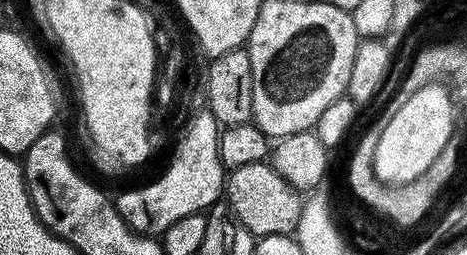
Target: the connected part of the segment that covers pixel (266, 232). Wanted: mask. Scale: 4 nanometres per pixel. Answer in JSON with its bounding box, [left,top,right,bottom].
[225,161,304,239]

